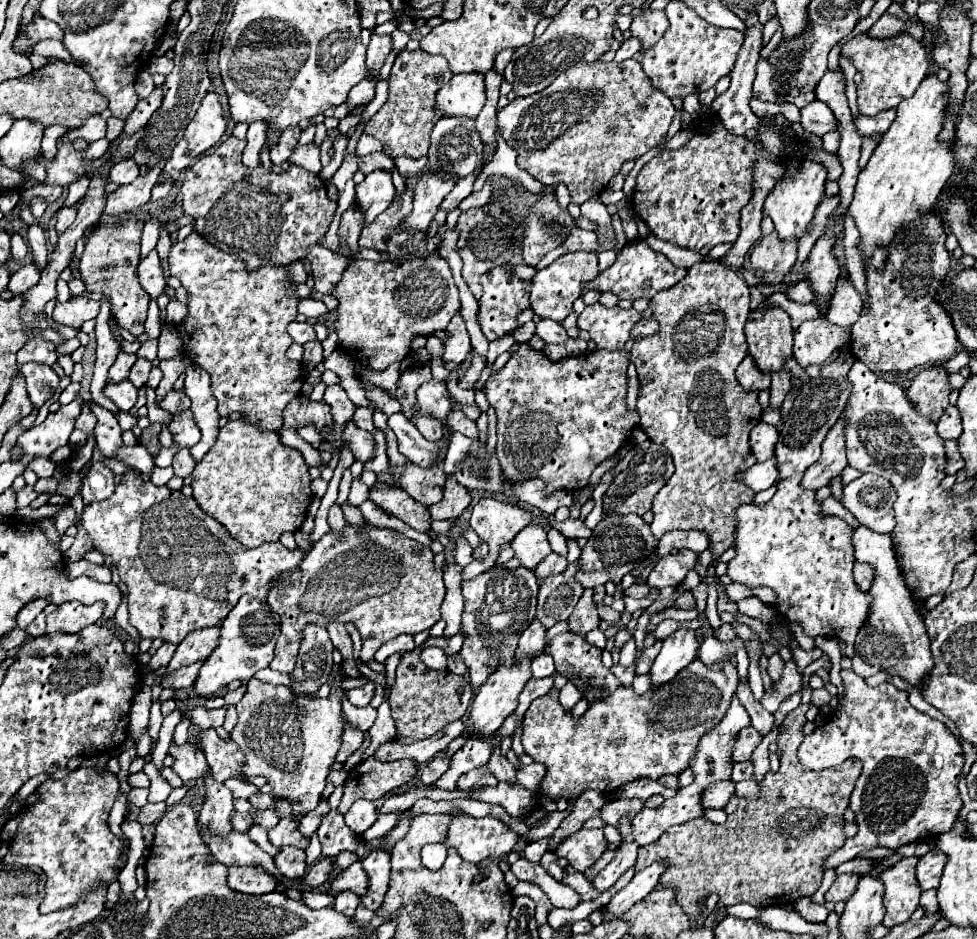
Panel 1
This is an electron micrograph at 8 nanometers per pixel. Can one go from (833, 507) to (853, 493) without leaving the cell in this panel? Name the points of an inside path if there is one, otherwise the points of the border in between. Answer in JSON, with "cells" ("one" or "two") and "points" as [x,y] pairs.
{"cells":"two","points":[[843,503],[843,505],[848,510],[850,510],[850,512],[852,512],[852,514],[856,517],[856,520],[860,522],[860,524]]}

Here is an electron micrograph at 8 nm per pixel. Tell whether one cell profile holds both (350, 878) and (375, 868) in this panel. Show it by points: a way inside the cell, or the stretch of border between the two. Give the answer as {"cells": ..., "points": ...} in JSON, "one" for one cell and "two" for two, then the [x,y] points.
{"cells":"two","points":[[359,897],[361,895],[364,895],[365,891],[367,890],[367,876],[364,872],[364,869],[362,868],[360,860]]}

